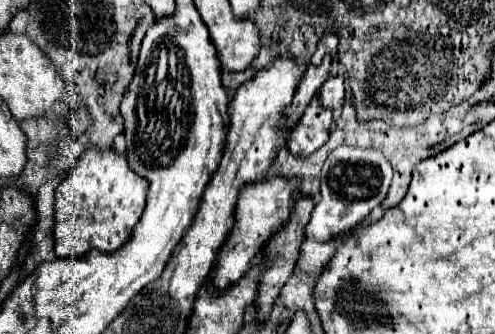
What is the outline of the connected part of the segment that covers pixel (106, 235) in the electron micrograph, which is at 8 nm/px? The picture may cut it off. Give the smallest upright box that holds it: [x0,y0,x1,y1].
[55,149,149,259]

